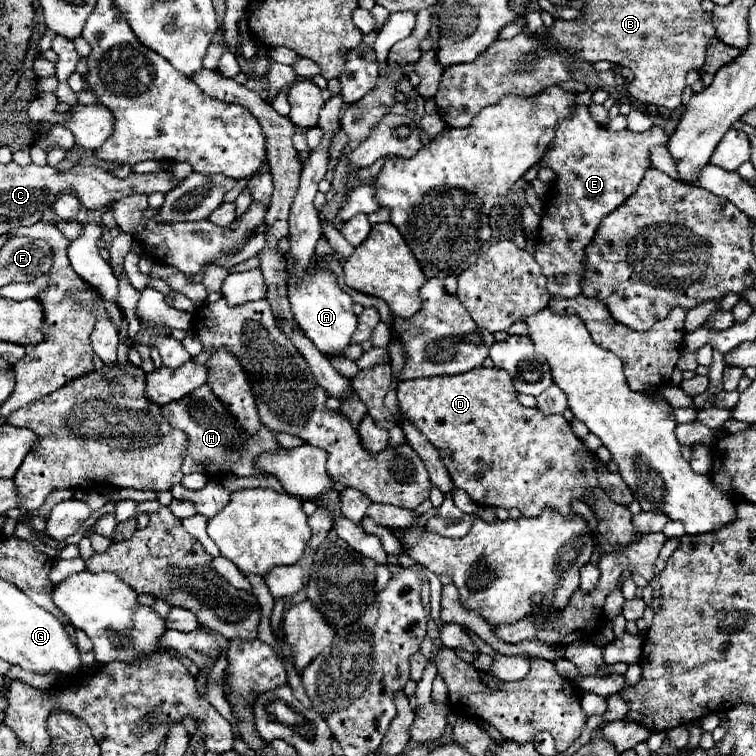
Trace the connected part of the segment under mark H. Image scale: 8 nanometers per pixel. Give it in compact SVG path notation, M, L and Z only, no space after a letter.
M208 384L196 388L196 392L190 392L188 396L174 400L172 404L162 406L164 418L186 432L190 440L190 448L184 456L182 462L182 472L192 474L192 472L206 472L210 478L218 476L218 472L234 474L234 476L268 476L262 468L258 468L254 462L260 454L264 452L280 452L282 446L276 440L276 432L270 428L262 426L256 434L246 434L244 428L236 422L236 418L228 412L228 408L222 404L222 400L212 392Z

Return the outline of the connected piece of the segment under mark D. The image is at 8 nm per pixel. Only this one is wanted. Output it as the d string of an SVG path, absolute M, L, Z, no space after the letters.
M474 368L456 376L432 376L404 380L396 388L400 410L410 418L416 428L440 450L442 462L456 488L464 490L480 506L502 506L518 508L524 516L536 516L544 506L552 506L562 514L568 514L570 502L582 498L584 490L596 496L596 518L598 534L604 540L602 552L618 550L638 538L640 534L632 528L632 514L626 506L614 504L606 492L598 486L594 476L596 454L586 450L580 438L570 430L570 424L560 414L542 414L538 408L526 408L516 400L512 376L498 368Z

